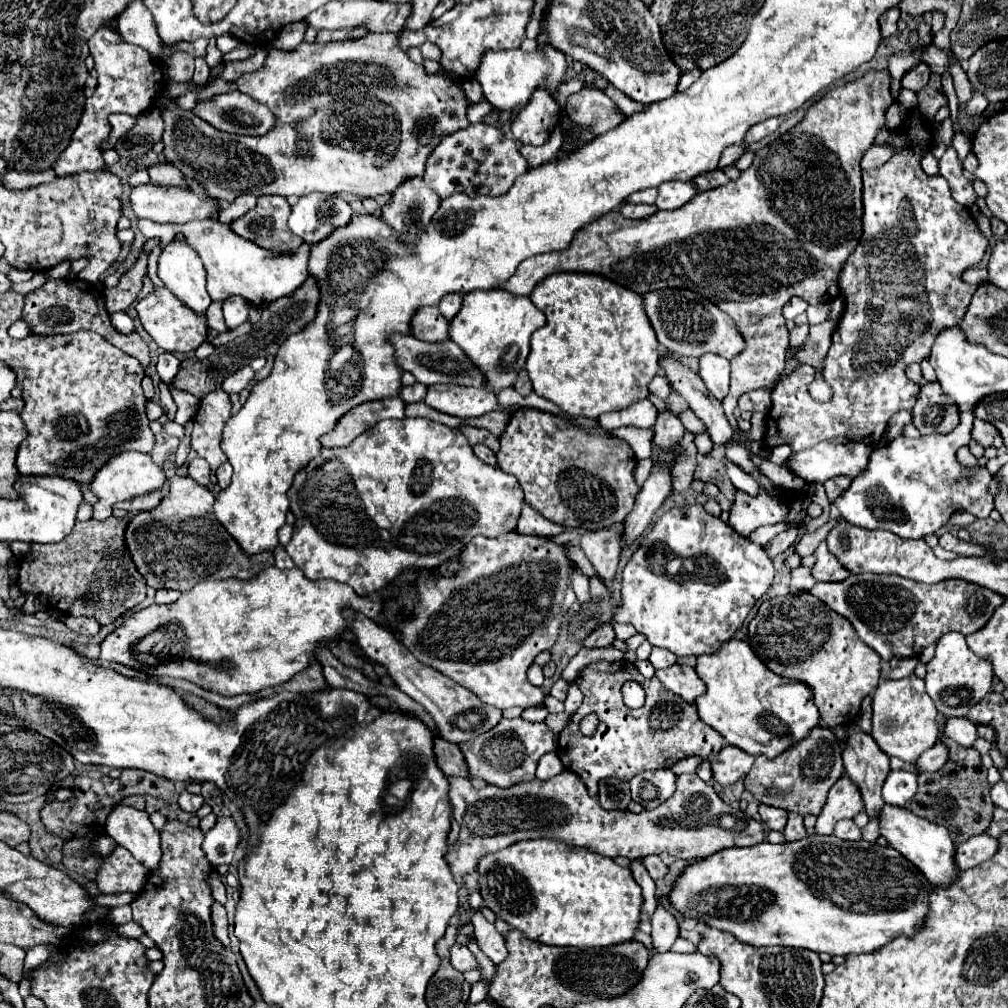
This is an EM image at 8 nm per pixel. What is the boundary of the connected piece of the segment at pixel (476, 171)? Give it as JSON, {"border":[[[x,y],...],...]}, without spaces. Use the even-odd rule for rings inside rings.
{"border":[[[479,122],[441,140],[441,144],[427,158],[423,180],[439,194],[439,198],[447,198],[455,192],[463,192],[469,196],[501,196],[513,186],[515,178],[525,174],[527,170],[529,164],[521,156],[515,140],[505,136],[501,130]]]}

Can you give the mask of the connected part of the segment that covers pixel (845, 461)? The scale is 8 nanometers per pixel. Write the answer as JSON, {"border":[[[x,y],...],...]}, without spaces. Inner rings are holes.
{"border":[[[831,438],[831,440],[823,440],[819,442],[817,446],[813,448],[807,448],[807,450],[801,450],[797,454],[791,454],[787,460],[785,460],[785,468],[789,468],[789,472],[797,474],[799,478],[807,480],[807,482],[825,482],[829,478],[835,478],[835,476],[857,476],[867,460],[869,460],[869,444],[861,444],[861,442],[851,442],[847,438]]]}

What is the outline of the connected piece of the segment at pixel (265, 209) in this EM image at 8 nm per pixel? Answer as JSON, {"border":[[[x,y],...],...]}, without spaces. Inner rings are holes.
{"border":[[[259,196],[257,206],[233,220],[229,228],[265,250],[273,250],[277,254],[293,252],[299,244],[303,244],[303,240],[297,240],[297,236],[289,232],[289,212],[291,206],[283,196]]]}

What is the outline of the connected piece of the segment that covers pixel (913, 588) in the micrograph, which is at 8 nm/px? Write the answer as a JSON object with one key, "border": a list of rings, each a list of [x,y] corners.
{"border":[[[871,572],[851,574],[849,578],[841,582],[817,582],[809,592],[821,602],[825,602],[831,610],[845,616],[857,630],[857,636],[887,662],[891,658],[901,660],[901,658],[919,656],[923,648],[927,648],[931,642],[937,642],[947,632],[955,630],[955,632],[961,632],[963,636],[969,636],[981,630],[983,624],[993,616],[995,608],[1001,606],[1005,600],[1001,594],[985,586],[957,580],[957,578],[949,578],[939,584],[923,584],[923,582],[915,582],[903,576],[895,576],[895,574],[871,574]]]}

